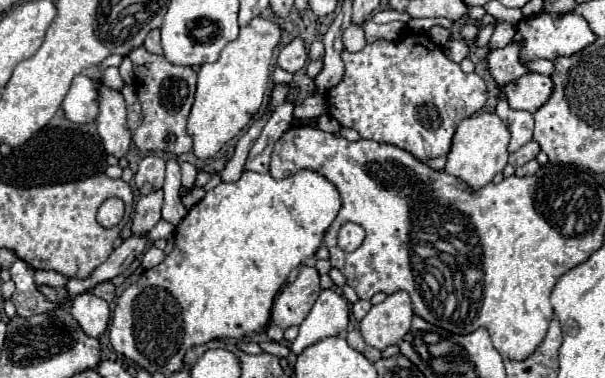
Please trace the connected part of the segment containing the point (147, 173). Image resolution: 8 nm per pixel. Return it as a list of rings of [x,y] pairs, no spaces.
[[[144,156],[138,172],[136,172],[136,186],[142,194],[148,194],[150,190],[162,188],[164,182],[164,160],[160,156]]]

